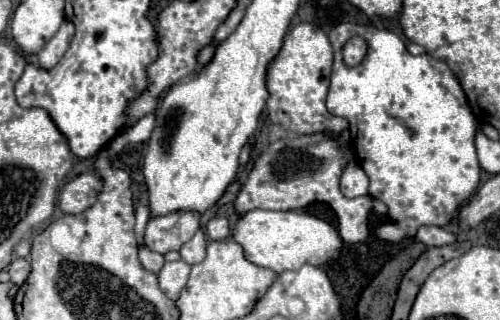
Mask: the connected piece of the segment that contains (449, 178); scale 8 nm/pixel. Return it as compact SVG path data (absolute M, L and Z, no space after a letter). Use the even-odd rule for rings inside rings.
M340 23L330 31L330 43L334 49L334 67L326 107L332 115L350 121L358 163L370 179L370 195L384 201L388 207L390 221L374 229L376 237L380 241L400 243L404 237L414 237L418 227L446 227L458 217L460 207L474 197L480 185L480 165L474 145L478 125L458 79L444 61L426 53L414 57L406 51L404 41L396 33L372 25ZM356 35L368 41L368 55L360 65L346 67L342 61L342 45Z

